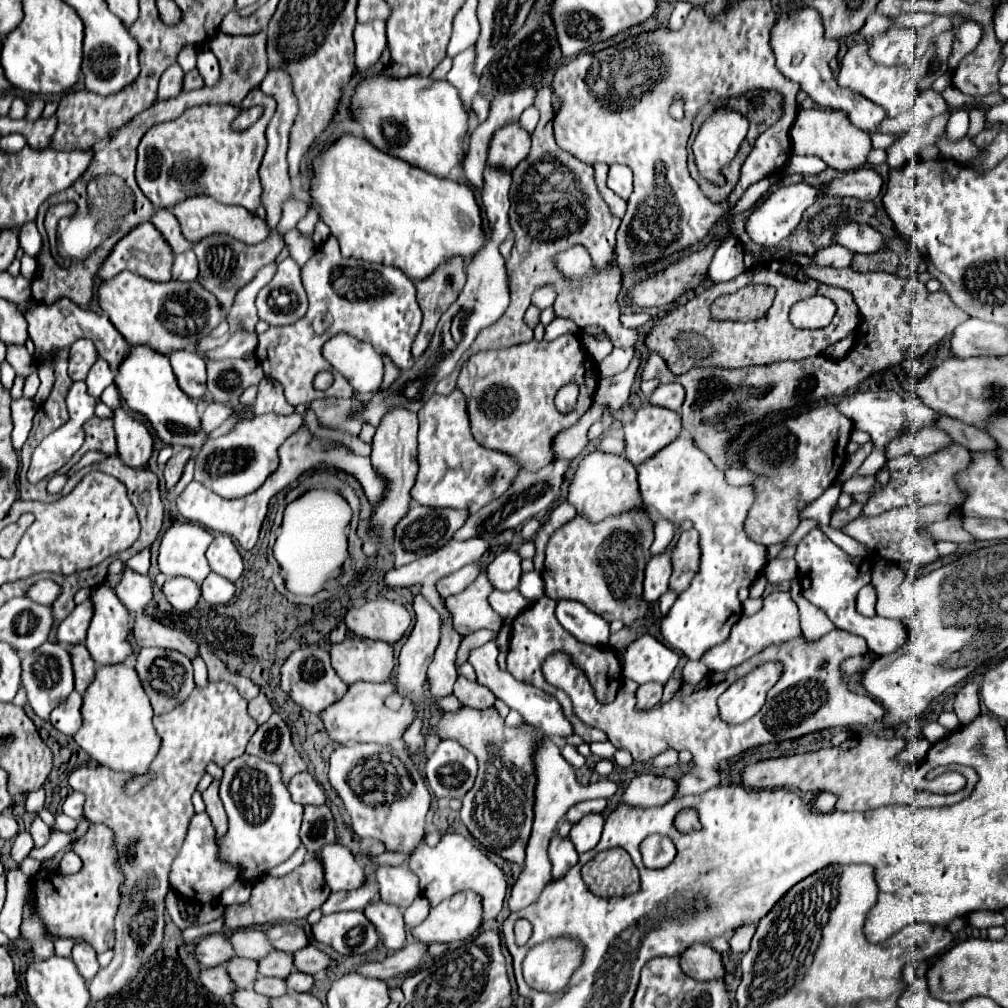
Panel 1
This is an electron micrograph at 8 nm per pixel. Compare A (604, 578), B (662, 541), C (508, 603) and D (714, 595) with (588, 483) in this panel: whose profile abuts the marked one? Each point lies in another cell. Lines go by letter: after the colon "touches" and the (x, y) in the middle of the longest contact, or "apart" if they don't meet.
A: touches (608, 515)
B: apart
C: apart
D: touches (638, 486)

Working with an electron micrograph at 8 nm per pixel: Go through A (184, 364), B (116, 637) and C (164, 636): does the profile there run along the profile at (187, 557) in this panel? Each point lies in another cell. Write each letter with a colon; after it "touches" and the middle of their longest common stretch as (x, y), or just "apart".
A: apart
B: apart
C: apart

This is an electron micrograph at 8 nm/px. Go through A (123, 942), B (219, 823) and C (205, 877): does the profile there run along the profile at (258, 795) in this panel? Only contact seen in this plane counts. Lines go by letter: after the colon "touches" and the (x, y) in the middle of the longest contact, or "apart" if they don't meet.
A: touches (232, 759)
B: touches (224, 809)
C: touches (223, 862)

